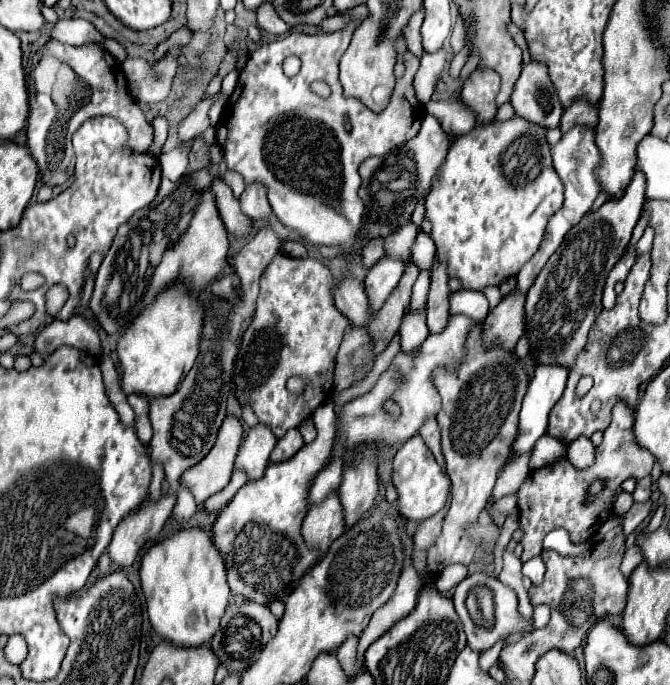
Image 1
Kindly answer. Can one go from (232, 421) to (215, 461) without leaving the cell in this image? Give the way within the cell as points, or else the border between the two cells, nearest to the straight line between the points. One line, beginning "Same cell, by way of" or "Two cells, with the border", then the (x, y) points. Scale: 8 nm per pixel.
Same cell, by way of (223, 441)

